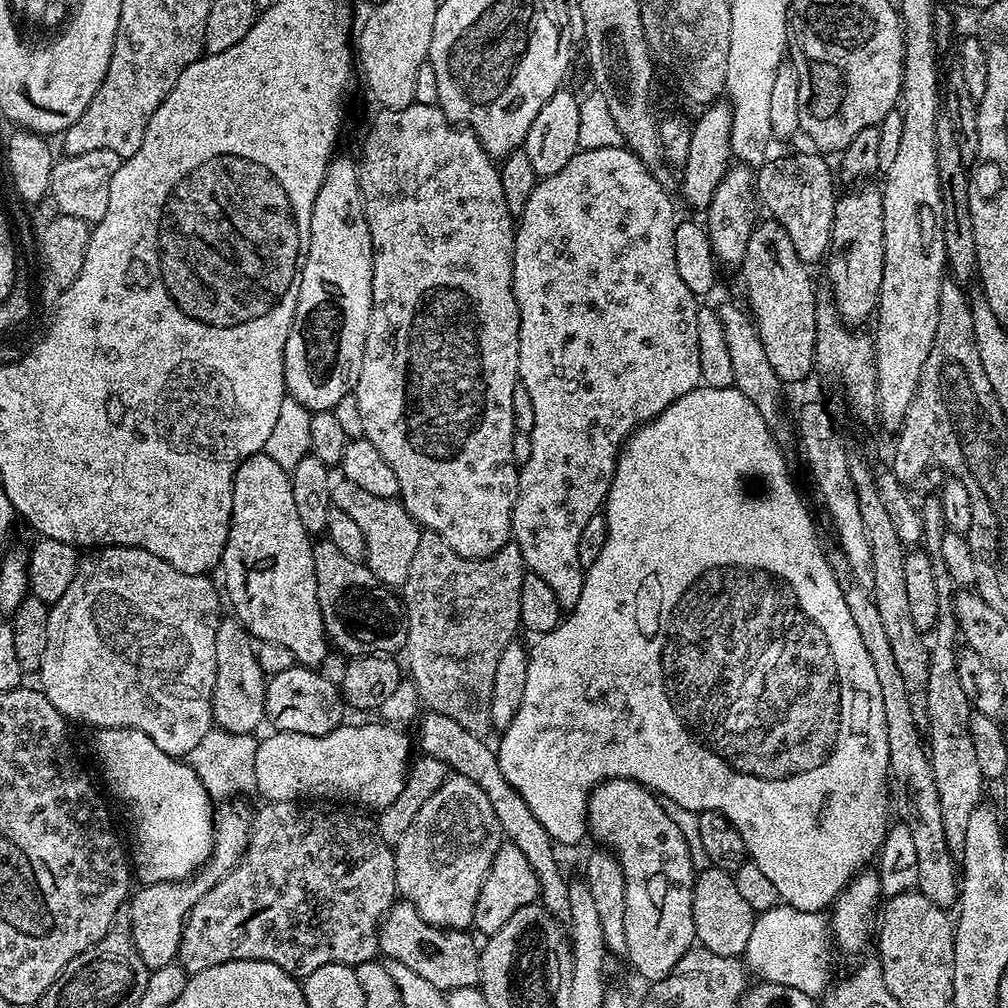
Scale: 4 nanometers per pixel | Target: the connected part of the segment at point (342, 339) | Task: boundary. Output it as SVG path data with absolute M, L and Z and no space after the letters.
M343 154L337 155L332 163L328 165L328 173L318 190L318 198L314 198L314 210L310 214L310 246L306 254L306 266L302 270L302 286L298 290L298 302L294 310L294 322L290 334L286 338L284 347L284 386L289 397L297 400L302 406L308 408L309 412L327 412L335 409L342 398L353 395L358 374L362 370L362 354L366 346L366 334L370 326L370 314L372 313L372 239L364 213L364 199L360 189L360 173L355 159L352 160Z

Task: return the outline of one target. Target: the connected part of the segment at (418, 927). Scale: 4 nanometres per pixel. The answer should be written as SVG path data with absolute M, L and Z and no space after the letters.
M397 902L392 905L380 924L380 952L388 960L410 966L419 976L438 986L446 994L454 988L475 988L480 983L480 948L471 931L458 928L439 928L426 922L414 905Z

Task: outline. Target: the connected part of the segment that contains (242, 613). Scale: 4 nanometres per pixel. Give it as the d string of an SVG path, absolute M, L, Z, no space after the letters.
M257 454L246 458L234 474L234 498L232 499L232 521L224 547L222 573L226 600L232 603L231 611L257 641L282 642L282 646L294 654L297 665L319 669L320 663L330 653L330 641L324 630L322 614L318 606L316 579L314 578L313 541L298 518L291 489L290 472L278 466L273 458Z

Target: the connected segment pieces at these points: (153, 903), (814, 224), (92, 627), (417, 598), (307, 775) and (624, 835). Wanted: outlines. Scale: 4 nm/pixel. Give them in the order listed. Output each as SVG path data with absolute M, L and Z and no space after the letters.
M224 802L215 809L212 852L195 876L171 884L144 884L131 893L127 910L130 914L132 941L138 950L138 958L142 958L149 970L173 963L179 957L184 920L190 910L223 876L230 874L230 870L234 870L234 866L243 858L248 845L250 820L247 806L234 803L238 802Z
M812 152L767 159L757 169L754 180L759 203L761 200L771 219L783 226L794 250L807 264L814 264L819 259L821 261L830 250L834 206L838 199L838 191L834 188L836 178L833 167L831 170L821 153Z
M98 548L89 551L81 559L74 574L74 582L70 582L66 594L58 598L58 602L48 609L48 625L46 626L46 654L42 654L42 666L38 673L39 687L57 710L69 721L81 720L84 724L93 724L93 729L133 728L142 730L150 738L154 738L154 746L158 750L166 750L166 754L177 758L187 757L188 752L201 742L202 738L214 728L212 718L212 691L214 690L214 674L216 673L216 627L220 625L222 596L212 585L211 575L195 576L182 574L182 570L174 570L170 562L158 558L141 548Z
M425 531L418 542L418 550L414 550L410 574L406 574L402 603L408 621L407 675L416 683L420 703L427 711L454 718L454 722L475 736L487 737L493 731L490 697L494 694L494 669L498 666L498 658L502 658L502 650L513 643L515 636L512 635L521 631L520 599L525 571L524 559L514 542L492 556L471 560L450 550L438 534Z
M383 722L376 724L351 724L335 728L325 736L310 734L290 734L289 732L273 731L272 736L263 737L257 746L255 755L254 778L255 791L261 792L265 801L294 800L307 801L307 796L329 796L332 800L349 800L352 804L365 804L368 808L383 810L402 794L404 782L410 771L408 758L407 731Z
M604 780L588 796L588 830L597 845L611 851L621 864L625 875L626 894L626 960L647 982L666 978L678 966L678 962L697 943L694 930L694 906L692 905L692 882L698 872L692 866L690 850L682 830L666 814L657 793L644 787L639 780Z

